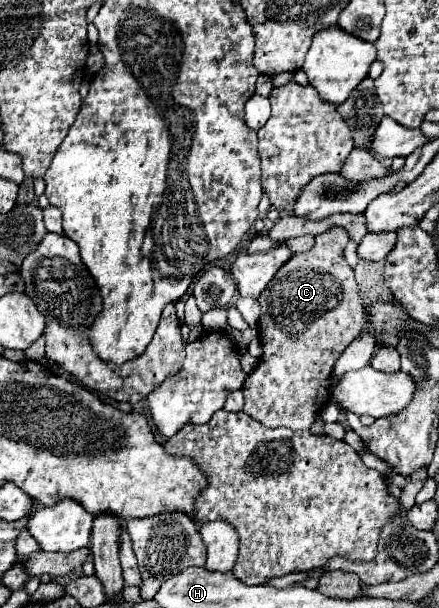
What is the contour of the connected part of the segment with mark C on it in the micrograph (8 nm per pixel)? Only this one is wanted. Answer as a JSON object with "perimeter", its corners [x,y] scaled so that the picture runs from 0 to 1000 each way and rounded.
{"perimeter":[[[756,373],[747,383],[720,390],[720,403],[697,416],[674,416],[661,433],[642,436],[624,459],[610,465],[606,479],[588,485],[597,505],[592,518],[592,564],[597,587],[588,604],[556,627],[556,679],[592,692],[597,699],[629,706],[656,702],[670,709],[702,709],[720,692],[752,650],[752,613],[765,590],[784,574],[825,548],[834,531],[834,512],[820,492],[815,469],[806,462],[806,446],[784,426],[784,406],[797,396],[793,383],[779,373]]]}

